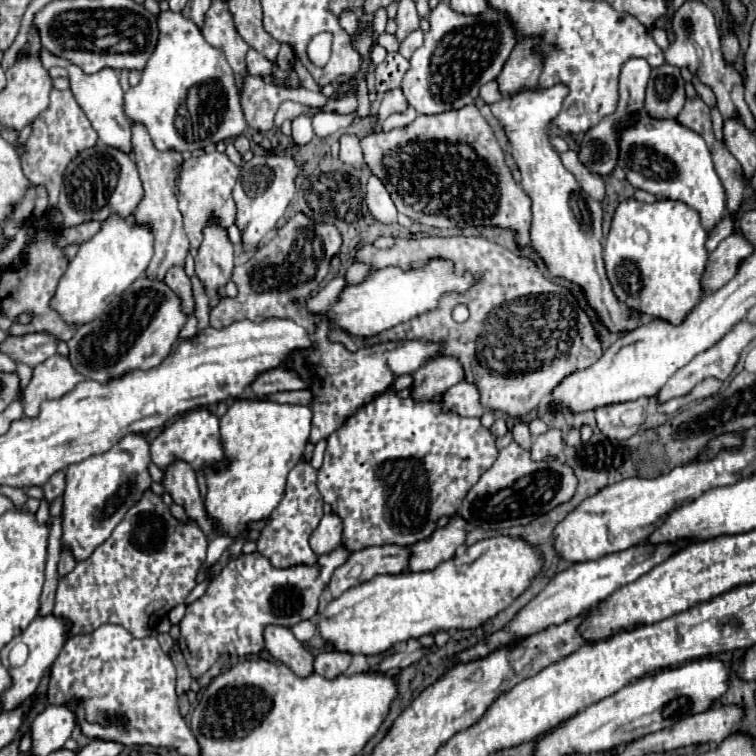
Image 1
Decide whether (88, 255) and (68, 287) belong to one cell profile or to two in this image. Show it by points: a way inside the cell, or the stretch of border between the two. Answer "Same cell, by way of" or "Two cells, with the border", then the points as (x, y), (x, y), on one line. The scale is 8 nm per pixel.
Same cell, by way of (73, 279)

